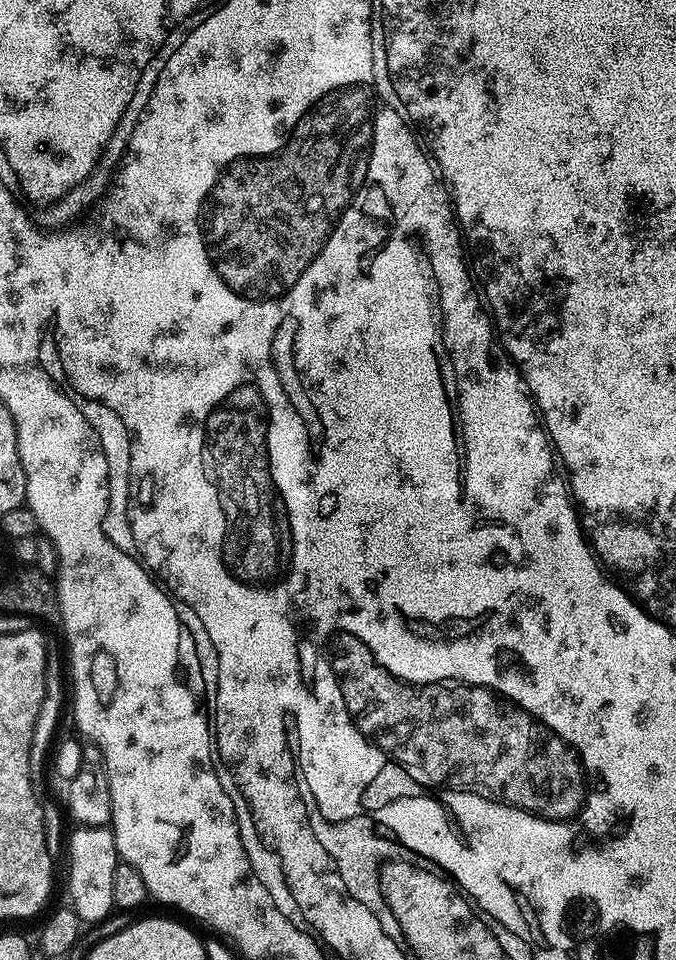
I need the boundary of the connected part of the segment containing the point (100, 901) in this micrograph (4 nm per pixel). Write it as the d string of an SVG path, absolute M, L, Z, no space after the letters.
M89 826L73 827L72 837L66 840L66 856L68 852L68 896L70 906L80 915L81 921L95 922L104 920L111 916L114 911L112 899L114 898L114 870L118 863L118 853L116 851L116 839L111 827L91 828Z

